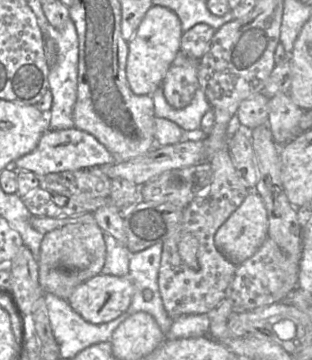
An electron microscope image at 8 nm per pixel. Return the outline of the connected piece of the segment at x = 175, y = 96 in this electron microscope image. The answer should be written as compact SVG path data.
M181 51L170 65L160 88L167 103L174 109L186 107L200 87L198 67L199 61L185 56Z

